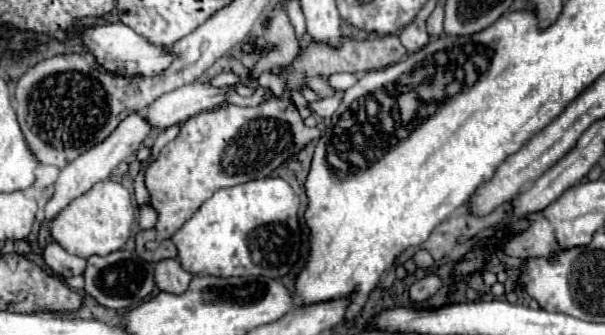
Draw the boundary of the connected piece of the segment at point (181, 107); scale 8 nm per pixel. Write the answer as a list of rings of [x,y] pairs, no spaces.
[[[196,81],[158,97],[152,105],[146,107],[144,119],[150,123],[150,127],[168,129],[174,123],[184,123],[188,117],[214,109],[222,103],[226,103],[226,97],[220,87]]]

